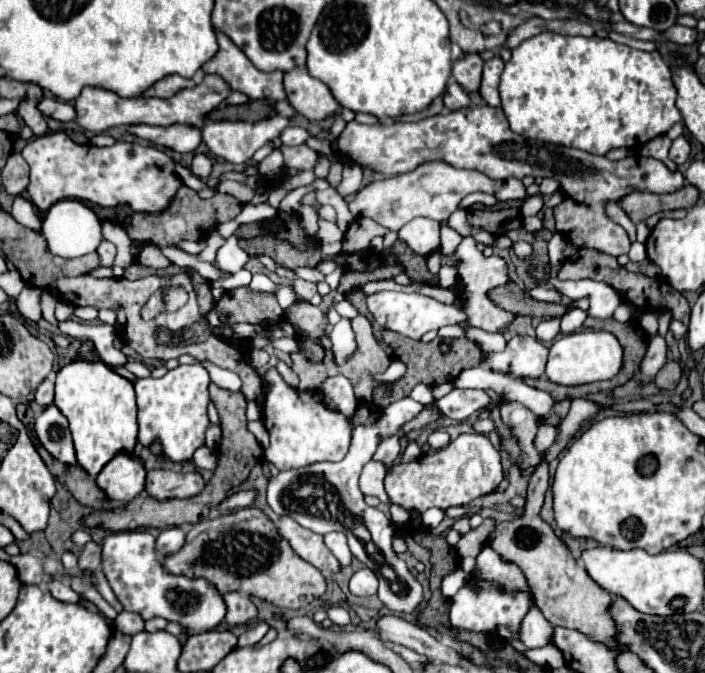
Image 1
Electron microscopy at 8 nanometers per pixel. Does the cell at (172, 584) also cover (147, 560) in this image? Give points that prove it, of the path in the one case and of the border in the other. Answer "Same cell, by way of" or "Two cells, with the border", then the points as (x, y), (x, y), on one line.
Same cell, by way of (157, 572)

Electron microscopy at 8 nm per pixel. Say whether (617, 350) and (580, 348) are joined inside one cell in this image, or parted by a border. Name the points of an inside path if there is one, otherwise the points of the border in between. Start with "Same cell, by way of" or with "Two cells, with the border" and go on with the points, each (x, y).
Same cell, by way of (599, 341)

